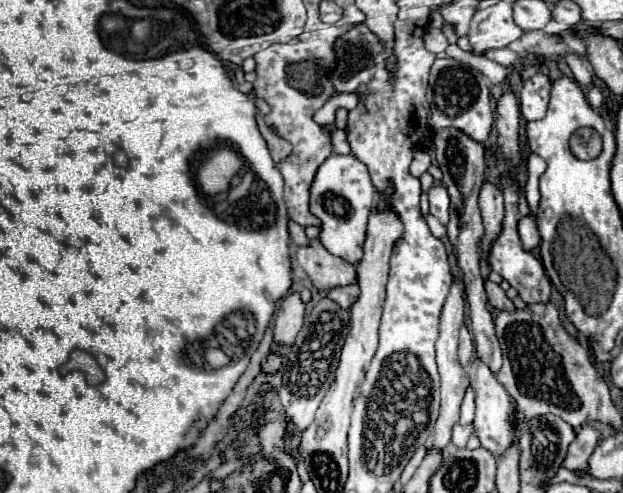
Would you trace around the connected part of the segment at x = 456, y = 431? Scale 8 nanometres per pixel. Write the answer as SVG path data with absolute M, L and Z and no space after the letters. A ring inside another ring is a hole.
M473 424L471 426L455 426L453 428L453 438L451 438L451 442L455 444L455 446L459 446L459 448L465 448L465 444L467 444L467 440L469 440L469 436L475 432L475 428L473 428Z

